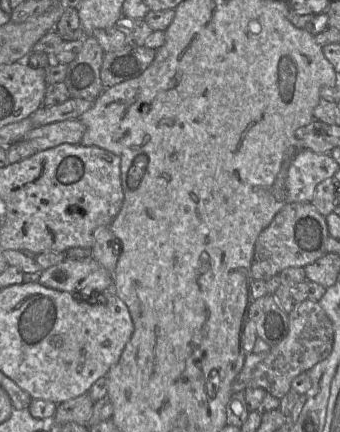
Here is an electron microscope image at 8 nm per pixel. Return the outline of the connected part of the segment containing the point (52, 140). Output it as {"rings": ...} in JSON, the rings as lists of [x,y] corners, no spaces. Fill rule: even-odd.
{"rings":[[[72,119],[34,127],[22,140],[40,152],[61,144],[79,144],[84,133],[81,120]]]}

